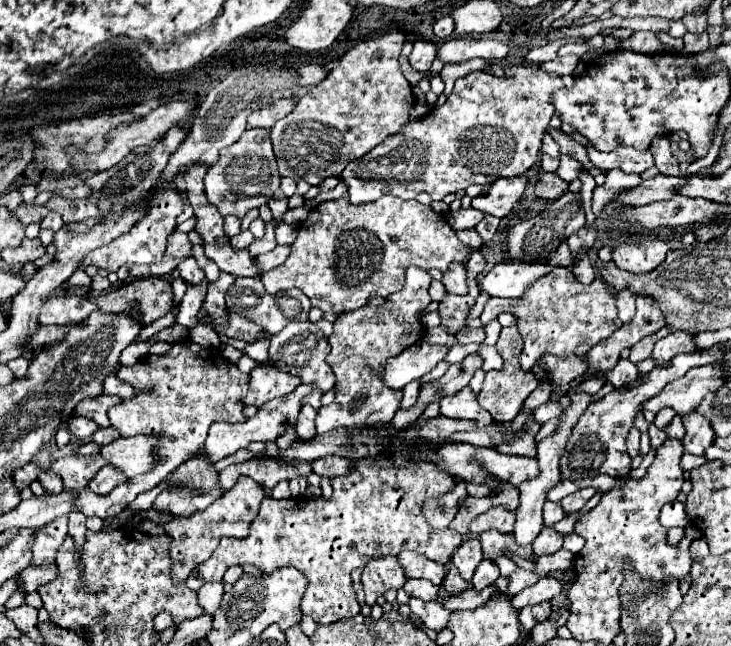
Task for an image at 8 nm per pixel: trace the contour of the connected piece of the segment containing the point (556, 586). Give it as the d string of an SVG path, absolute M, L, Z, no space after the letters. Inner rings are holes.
M543 577L539 579L533 587L527 587L523 589L519 595L515 595L513 599L513 605L517 609L529 605L529 603L541 603L541 601L551 601L553 597L557 597L559 593L563 591L563 585L553 579L553 577Z

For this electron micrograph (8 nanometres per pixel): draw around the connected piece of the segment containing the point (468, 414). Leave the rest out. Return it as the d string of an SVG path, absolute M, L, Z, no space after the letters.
M471 387L461 389L453 397L441 399L441 415L451 417L451 419L471 419L477 421L479 427L485 427L493 421L491 413L487 413L479 403Z

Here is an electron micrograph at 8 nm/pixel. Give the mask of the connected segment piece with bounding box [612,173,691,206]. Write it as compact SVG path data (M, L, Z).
M659 173L655 179L643 181L639 187L614 197L612 201L618 201L624 206L642 206L659 199L671 199L677 195L677 187L687 185L689 179L691 177L671 177Z

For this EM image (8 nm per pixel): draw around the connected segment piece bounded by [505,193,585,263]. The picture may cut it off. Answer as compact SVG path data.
M565 193L561 199L547 205L547 209L543 213L509 227L507 237L505 237L507 255L511 261L527 261L527 263L543 261L553 251L557 251L557 247L563 241L567 241L573 233L583 229L583 225L585 225L585 213L583 213L583 205L581 205L581 197L575 193Z

